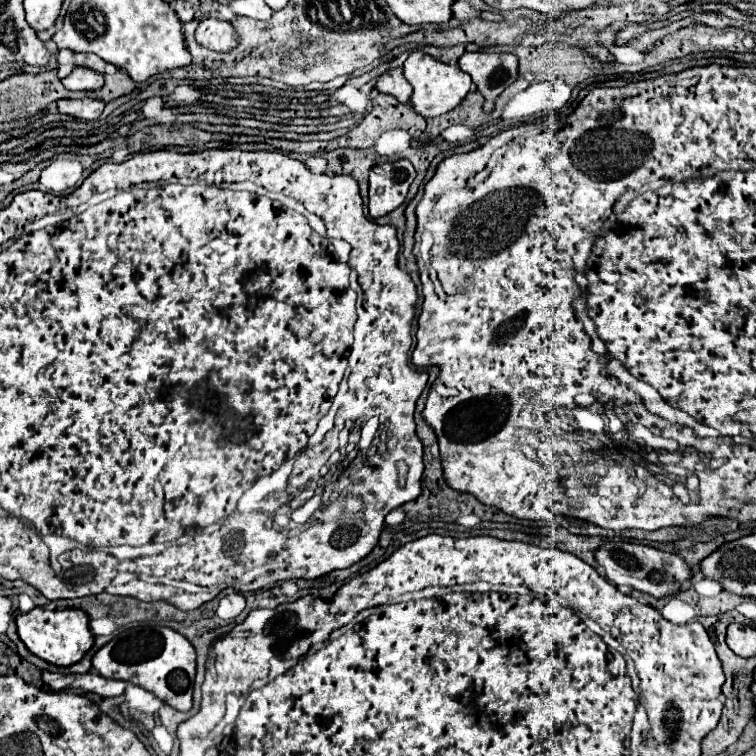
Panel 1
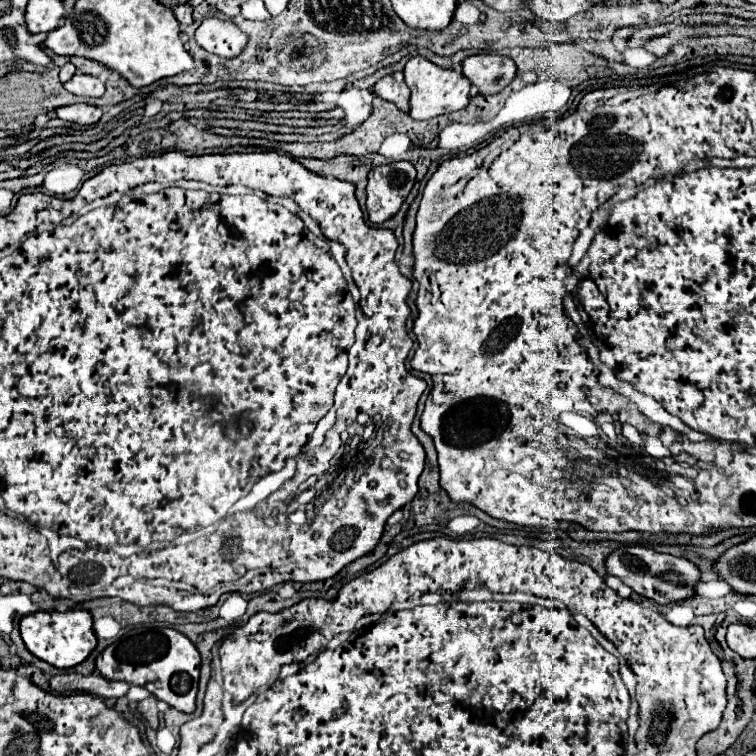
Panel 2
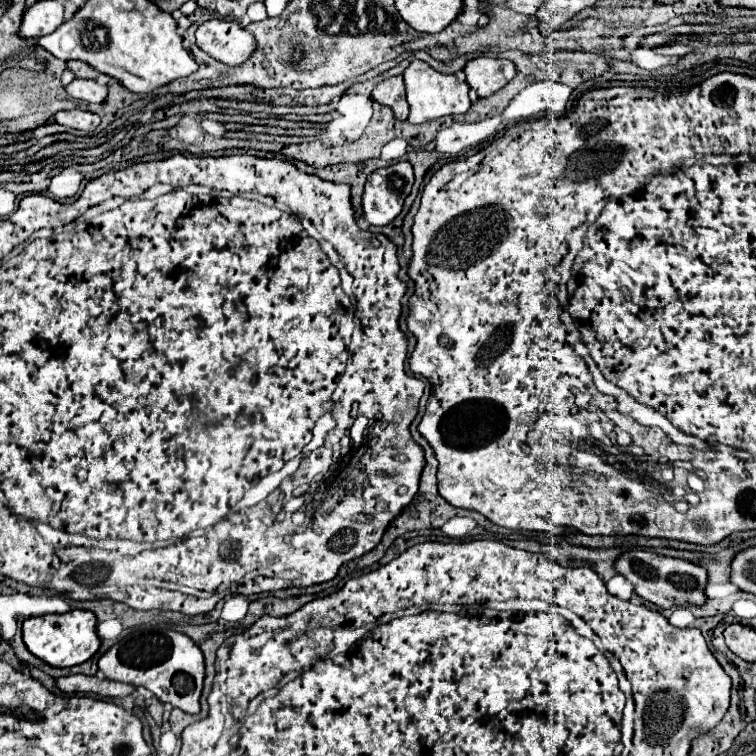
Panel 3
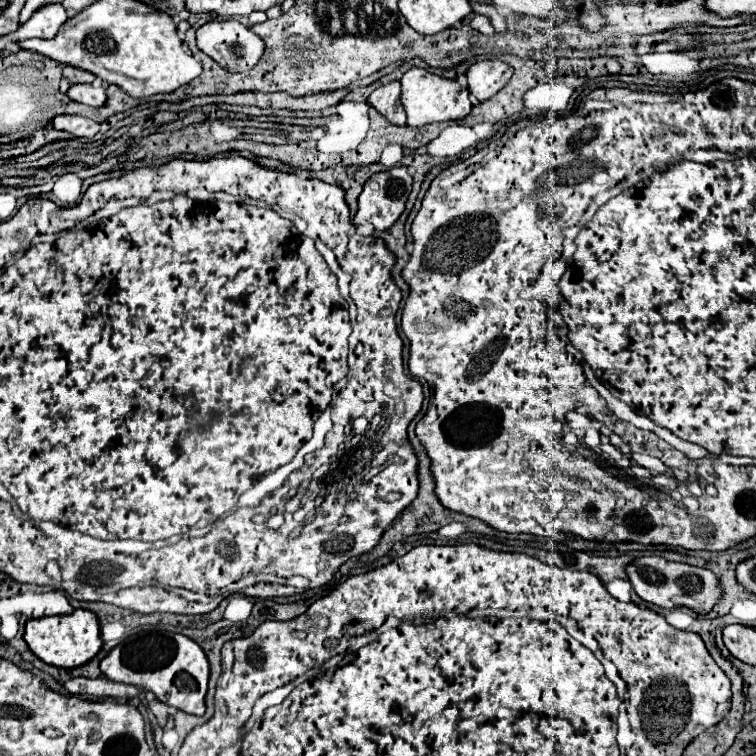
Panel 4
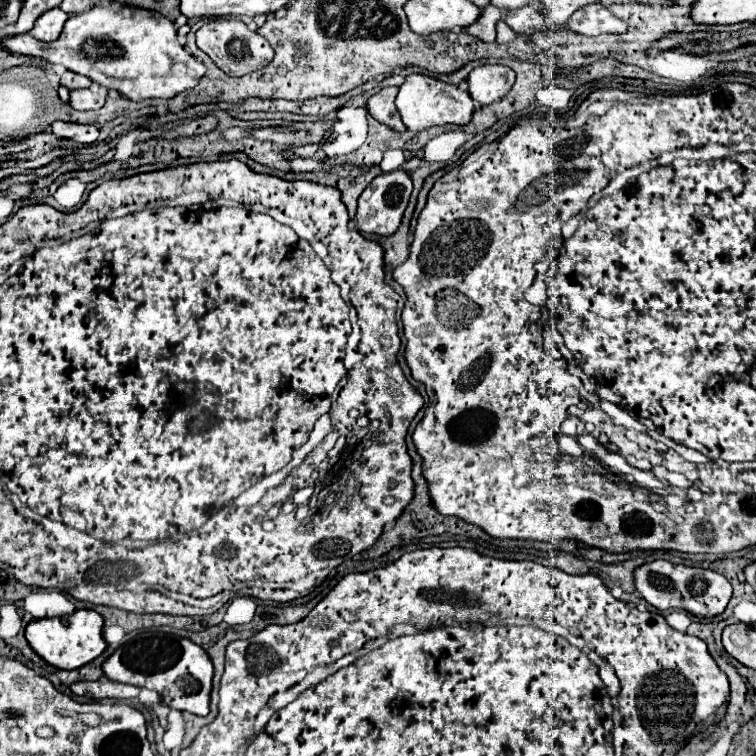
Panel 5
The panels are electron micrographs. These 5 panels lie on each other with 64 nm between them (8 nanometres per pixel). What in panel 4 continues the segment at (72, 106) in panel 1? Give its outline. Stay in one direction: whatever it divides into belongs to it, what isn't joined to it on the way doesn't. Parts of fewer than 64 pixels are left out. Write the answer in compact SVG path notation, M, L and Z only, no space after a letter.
M56 116L52 120L52 126L56 130L66 130L74 138L88 138L88 140L100 132L100 124L84 116Z

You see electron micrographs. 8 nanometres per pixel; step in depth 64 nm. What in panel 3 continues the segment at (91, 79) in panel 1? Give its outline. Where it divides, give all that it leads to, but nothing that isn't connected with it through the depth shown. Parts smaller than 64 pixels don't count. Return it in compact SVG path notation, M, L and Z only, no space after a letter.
M76 78L76 80L72 80L72 82L66 86L66 92L68 92L72 98L100 104L100 102L104 102L104 98L106 98L106 94L108 94L108 88L96 84L94 80Z

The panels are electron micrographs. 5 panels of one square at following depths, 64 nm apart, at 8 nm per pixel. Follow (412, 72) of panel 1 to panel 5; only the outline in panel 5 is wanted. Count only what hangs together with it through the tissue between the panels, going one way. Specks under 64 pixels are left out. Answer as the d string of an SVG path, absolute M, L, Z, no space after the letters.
M410 74L406 82L400 86L400 92L396 96L396 110L410 132L422 132L426 128L444 126L444 124L466 126L472 120L474 104L470 94L454 84L440 82L426 74Z

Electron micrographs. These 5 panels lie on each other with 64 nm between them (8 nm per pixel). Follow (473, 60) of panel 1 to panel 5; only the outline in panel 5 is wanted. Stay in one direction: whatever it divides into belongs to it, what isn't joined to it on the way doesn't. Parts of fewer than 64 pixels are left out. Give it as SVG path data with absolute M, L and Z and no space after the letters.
M500 64L478 66L468 76L468 92L472 100L476 100L480 106L490 106L510 92L514 78L516 76L512 68L508 66Z

